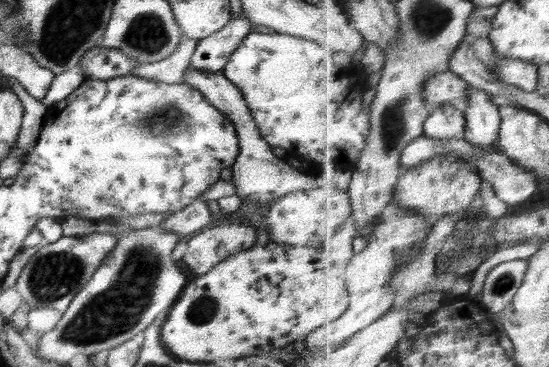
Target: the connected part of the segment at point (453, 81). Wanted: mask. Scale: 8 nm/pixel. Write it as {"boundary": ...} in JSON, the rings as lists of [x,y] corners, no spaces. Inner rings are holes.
{"boundary":[[[444,71],[432,77],[424,89],[427,106],[433,112],[446,104],[454,104],[468,113],[471,99],[471,84],[454,71]]]}

